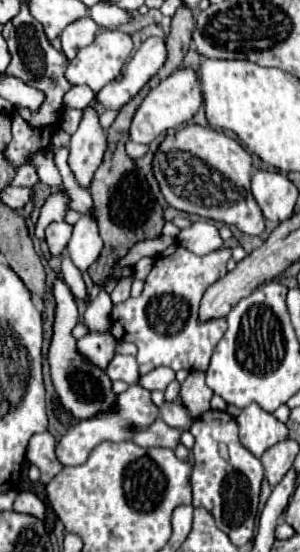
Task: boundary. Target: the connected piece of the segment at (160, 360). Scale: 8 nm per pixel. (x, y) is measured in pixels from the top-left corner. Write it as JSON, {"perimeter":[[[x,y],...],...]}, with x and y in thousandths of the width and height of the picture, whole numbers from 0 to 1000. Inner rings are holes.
{"perimeter":[[[573,440],[547,451],[487,502],[480,527],[467,538],[433,538],[427,545],[373,560],[373,596],[367,603],[387,618],[433,618],[460,629],[467,679],[553,661],[580,672],[687,672],[720,621],[753,600],[753,578],[700,578],[687,585],[660,582],[660,556],[680,527],[753,498],[753,476],[773,455],[740,447],[680,466],[660,466],[600,440]]]}

